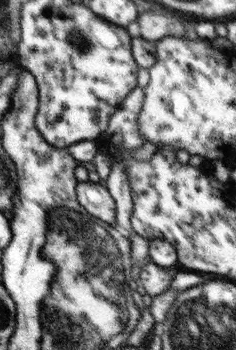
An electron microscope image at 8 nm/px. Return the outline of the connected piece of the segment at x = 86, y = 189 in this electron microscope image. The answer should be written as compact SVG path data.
M93 181L78 182L76 196L79 204L93 217L105 224L116 224L116 204L107 188Z

